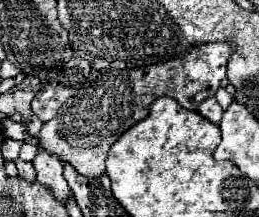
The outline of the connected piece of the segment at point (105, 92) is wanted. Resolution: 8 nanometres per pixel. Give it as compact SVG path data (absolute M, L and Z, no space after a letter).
M209 43L209 45L195 47L193 53L187 53L183 59L173 59L173 61L147 65L147 67L133 67L133 69L101 69L101 71L93 71L87 77L85 85L79 89L79 93L73 95L51 121L43 123L39 145L43 145L51 155L57 155L57 157L69 161L81 175L99 177L105 171L105 159L107 159L109 147L129 127L133 127L137 121L147 117L149 105L157 97L161 97L161 95L173 97L185 109L195 111L197 105L201 105L201 101L213 97L215 91L219 89L219 83L225 77L227 59L229 59L229 45L225 45L225 43Z

